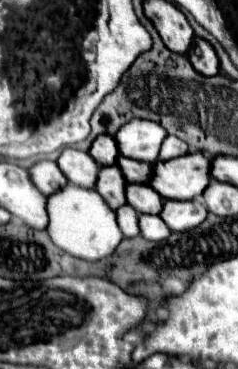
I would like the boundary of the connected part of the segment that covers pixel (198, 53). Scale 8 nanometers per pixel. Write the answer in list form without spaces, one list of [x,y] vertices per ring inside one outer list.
[[[194,39],[194,47],[188,53],[188,59],[192,63],[192,67],[206,77],[218,75],[220,73],[220,65],[218,65],[218,57],[214,53],[214,49],[204,41],[204,39]]]

